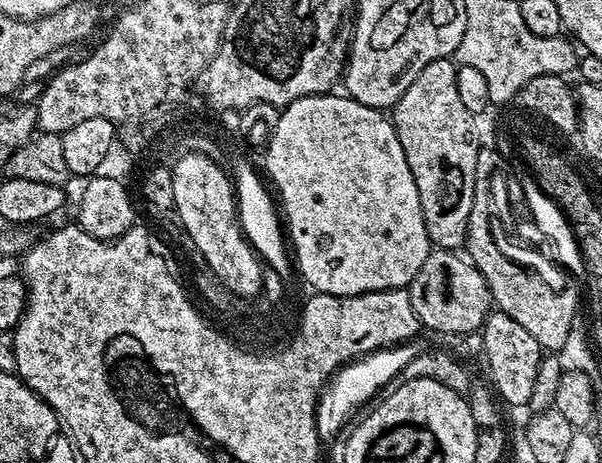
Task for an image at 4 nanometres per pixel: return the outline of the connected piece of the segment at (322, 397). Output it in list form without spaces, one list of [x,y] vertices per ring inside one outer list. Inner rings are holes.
[[[412,339],[399,346],[367,354],[343,366],[334,375],[327,390],[319,394],[315,413],[319,440],[324,443],[334,440],[339,435],[340,427],[348,415],[382,387],[384,389],[400,370],[406,367],[412,359],[416,359],[417,355],[424,353],[427,347],[428,345],[425,345],[422,339]]]

